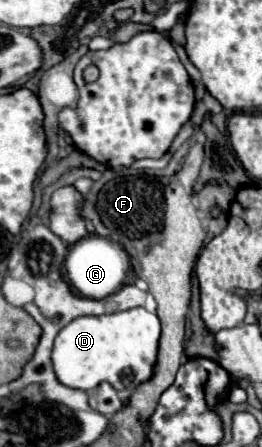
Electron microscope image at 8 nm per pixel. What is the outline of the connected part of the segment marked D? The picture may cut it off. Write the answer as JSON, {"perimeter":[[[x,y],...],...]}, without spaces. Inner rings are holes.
{"perimeter":[[[130,308],[104,316],[82,316],[60,330],[54,342],[52,364],[58,380],[70,388],[92,390],[100,382],[112,384],[116,390],[134,392],[140,384],[154,376],[158,362],[160,320],[146,308]]]}

